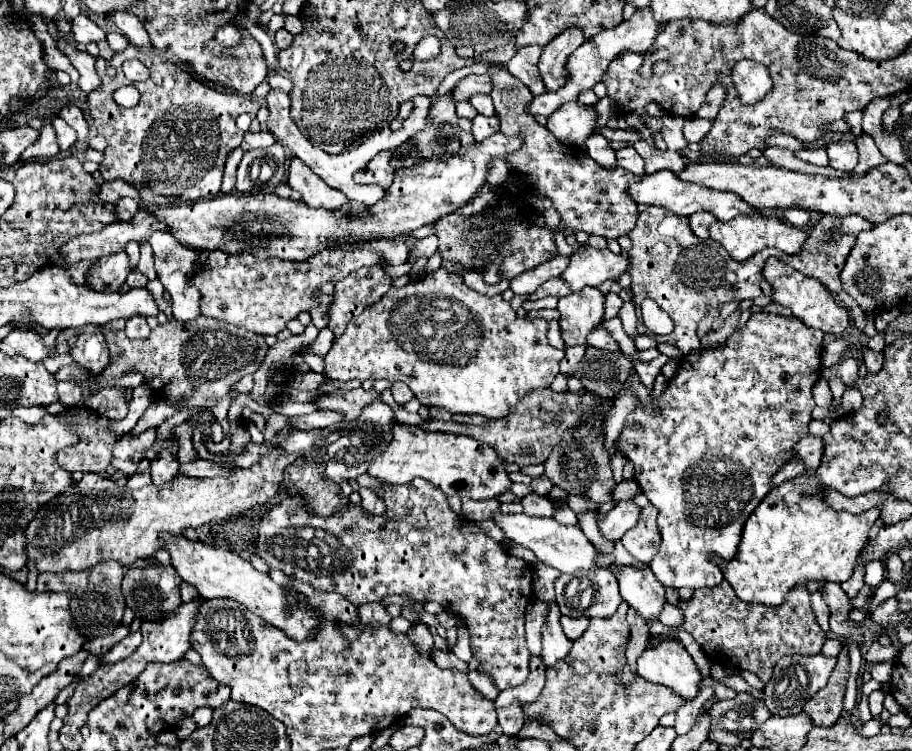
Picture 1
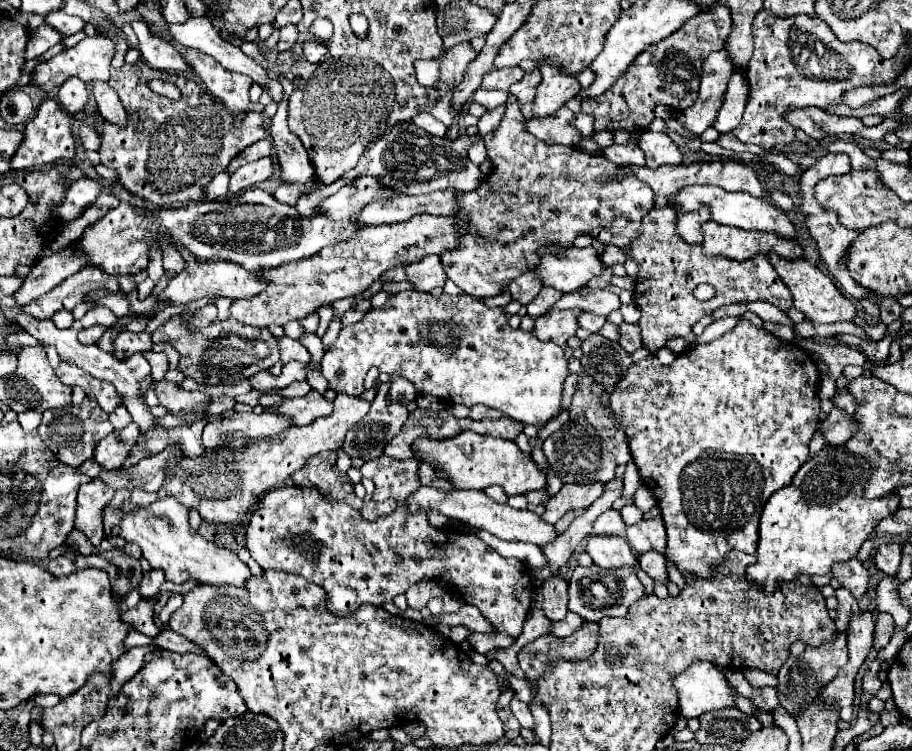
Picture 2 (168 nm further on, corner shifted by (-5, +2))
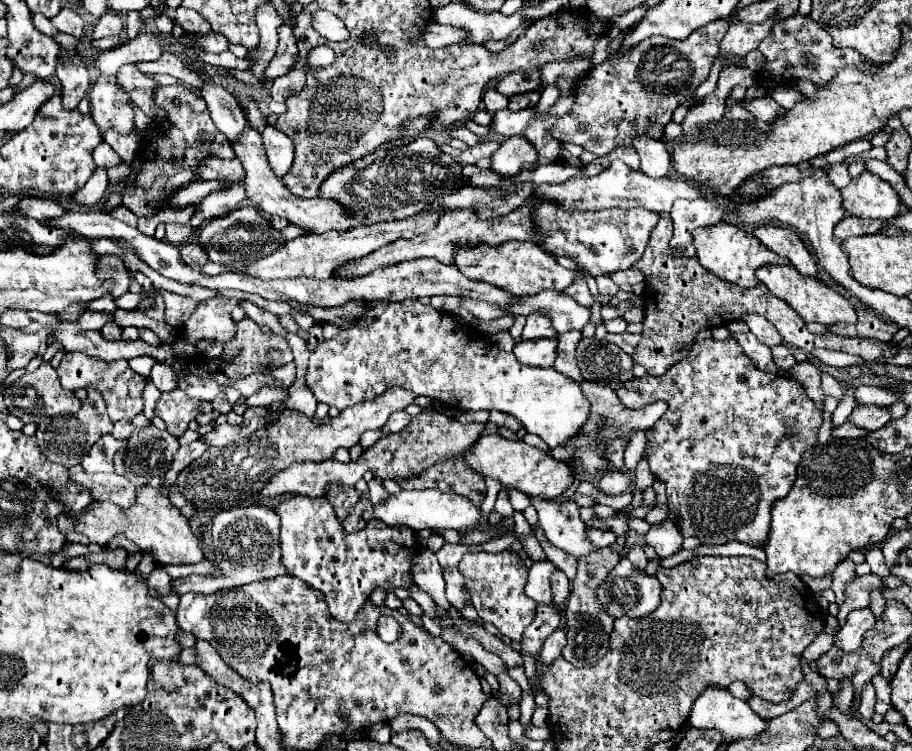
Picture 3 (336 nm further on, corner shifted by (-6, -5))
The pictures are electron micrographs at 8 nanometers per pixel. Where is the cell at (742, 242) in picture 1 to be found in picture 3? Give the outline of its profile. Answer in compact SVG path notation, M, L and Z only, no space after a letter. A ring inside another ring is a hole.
M718 223L712 227L696 229L694 245L696 245L696 257L704 269L708 269L710 273L718 275L720 279L726 279L726 281L736 283L740 287L756 287L758 285L754 271L760 265L780 265L780 263L784 265L784 263L788 263L786 259L782 259L776 253L772 253L770 249L766 249L752 233L744 231L742 227L728 225L728 223Z

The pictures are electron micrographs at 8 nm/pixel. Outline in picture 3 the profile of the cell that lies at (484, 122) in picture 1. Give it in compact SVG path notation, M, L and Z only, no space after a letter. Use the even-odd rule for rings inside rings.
M536 107L534 109L522 109L522 111L510 111L502 109L494 115L494 131L500 137L512 137L512 135L522 135L524 129L528 127L528 121L536 117Z

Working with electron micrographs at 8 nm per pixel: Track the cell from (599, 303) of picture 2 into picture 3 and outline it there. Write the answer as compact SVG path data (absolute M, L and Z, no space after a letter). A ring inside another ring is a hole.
M578 277L568 289L564 289L564 293L566 293L568 297L572 297L576 303L584 305L584 307L592 307L592 303L594 303L594 297L592 297L592 293L588 291L586 281L580 279L580 277Z

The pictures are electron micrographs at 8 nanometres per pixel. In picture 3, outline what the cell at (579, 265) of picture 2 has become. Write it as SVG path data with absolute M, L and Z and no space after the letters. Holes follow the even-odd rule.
M508 241L498 247L490 247L490 245L460 247L456 249L454 263L466 277L486 281L494 287L510 291L512 295L536 295L542 289L564 291L568 285L574 283L576 277L576 271L560 267L554 255L542 251L534 243L520 243L520 241Z

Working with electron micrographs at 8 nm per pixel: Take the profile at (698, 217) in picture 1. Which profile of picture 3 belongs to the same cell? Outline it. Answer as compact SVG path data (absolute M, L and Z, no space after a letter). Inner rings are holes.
M714 197L714 199L680 199L674 203L670 217L674 223L674 237L670 247L676 257L694 257L696 249L692 245L692 231L698 227L708 227L720 221L720 217L738 205L738 197Z

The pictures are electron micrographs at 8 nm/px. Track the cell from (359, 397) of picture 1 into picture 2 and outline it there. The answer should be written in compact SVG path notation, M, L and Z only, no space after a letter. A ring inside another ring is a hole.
M311 390L303 398L293 398L293 400L279 404L279 414L291 416L295 426L311 424L317 418L331 416L331 412L333 412L333 402L327 400L323 394L319 394L317 390Z

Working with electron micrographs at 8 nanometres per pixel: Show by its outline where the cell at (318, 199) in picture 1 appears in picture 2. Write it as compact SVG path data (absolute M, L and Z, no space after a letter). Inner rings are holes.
M282 75L278 76L278 80L284 89L283 100L279 104L277 114L271 118L269 136L275 144L277 160L281 164L281 178L289 184L307 186L309 190L323 188L319 178L315 178L315 168L311 166L311 162L307 158L307 150L305 150L303 142L287 126L288 99L295 86L293 82Z

